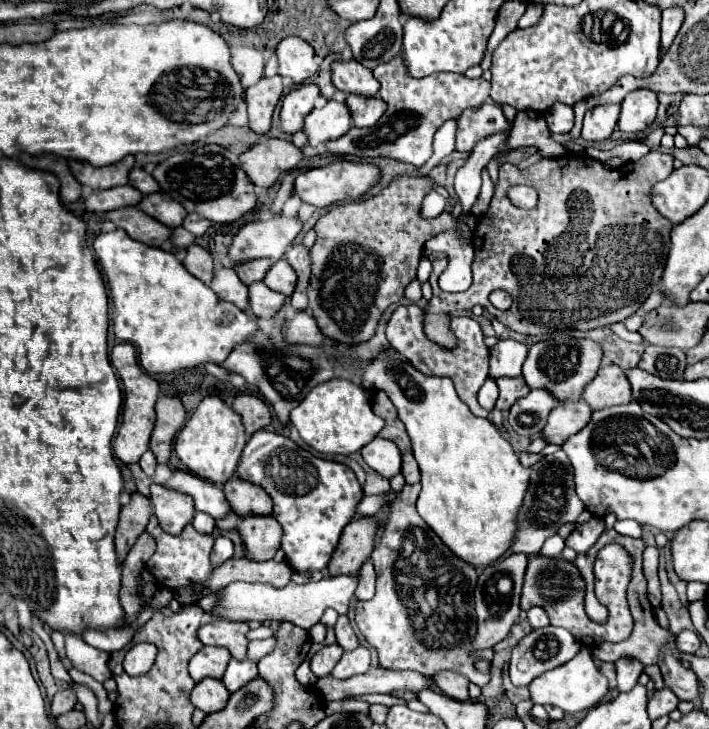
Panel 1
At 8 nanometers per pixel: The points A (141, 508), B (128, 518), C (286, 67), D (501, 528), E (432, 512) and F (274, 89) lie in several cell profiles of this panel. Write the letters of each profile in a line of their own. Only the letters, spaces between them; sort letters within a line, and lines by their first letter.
A B
C
D E
F

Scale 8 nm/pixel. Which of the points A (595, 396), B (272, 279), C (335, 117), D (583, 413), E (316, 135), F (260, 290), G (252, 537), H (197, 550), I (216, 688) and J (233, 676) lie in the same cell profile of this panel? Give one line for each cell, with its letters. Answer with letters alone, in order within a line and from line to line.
A
B
C E
D
F
G
H
I
J

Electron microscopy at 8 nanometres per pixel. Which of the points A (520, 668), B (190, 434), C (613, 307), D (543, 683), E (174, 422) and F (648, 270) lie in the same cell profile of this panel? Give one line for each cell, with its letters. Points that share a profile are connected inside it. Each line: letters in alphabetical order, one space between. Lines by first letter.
A
B
C F
D
E

